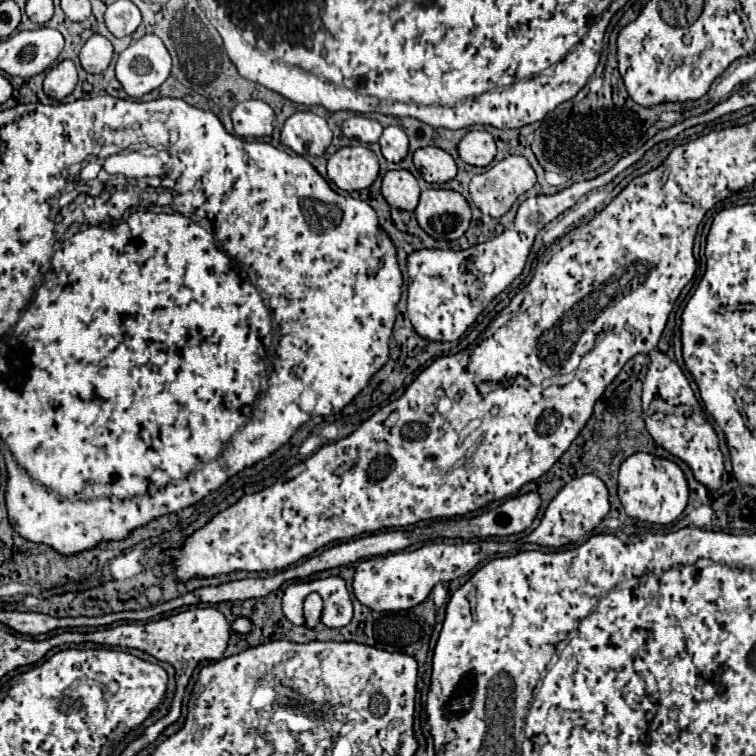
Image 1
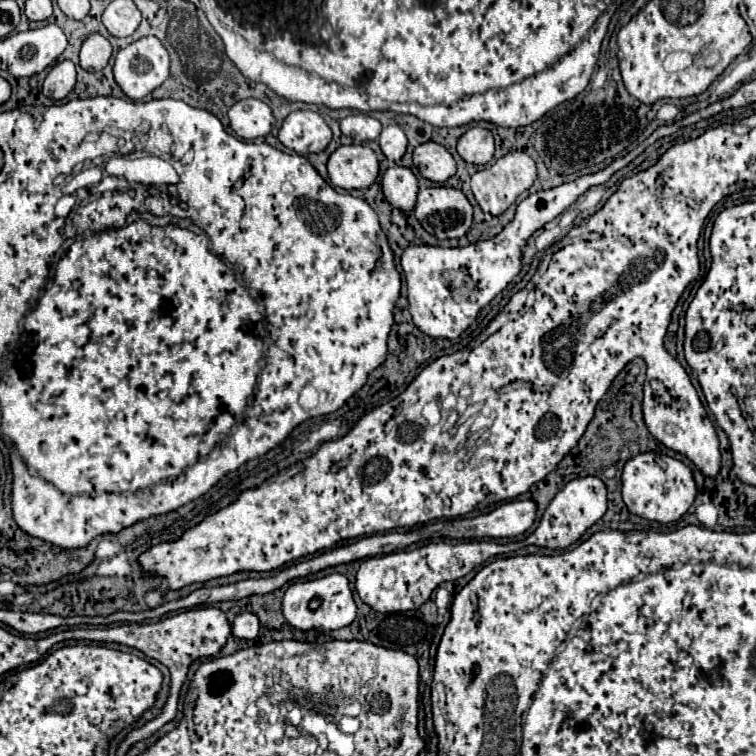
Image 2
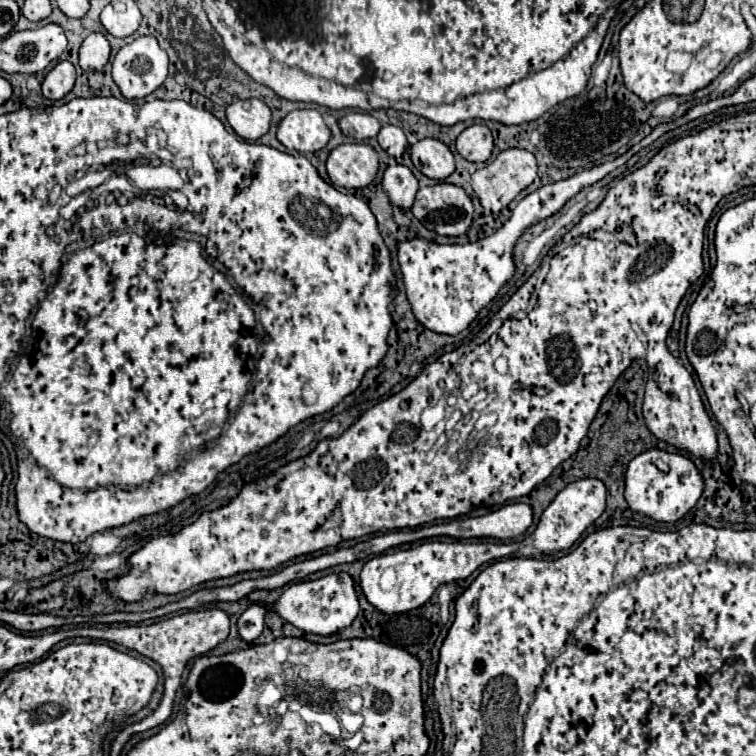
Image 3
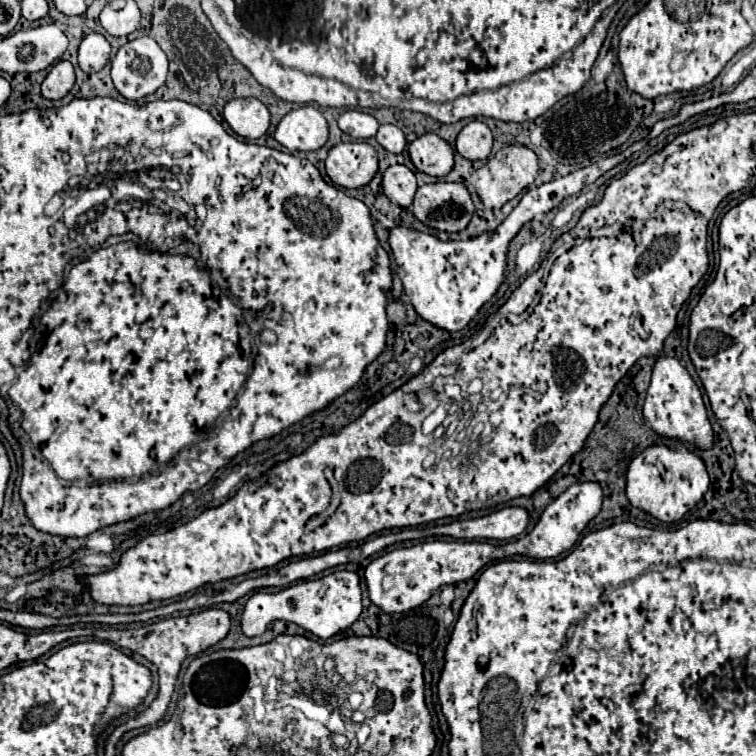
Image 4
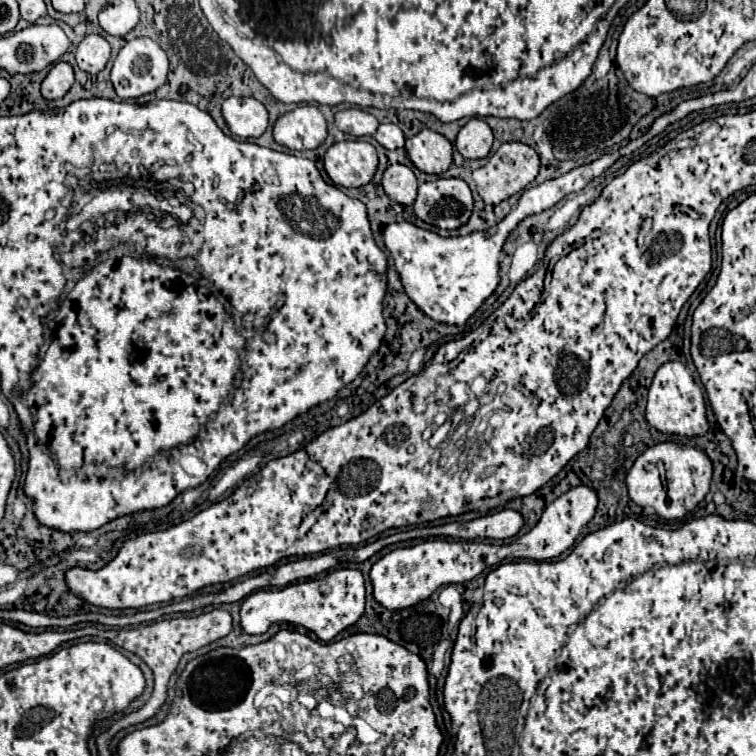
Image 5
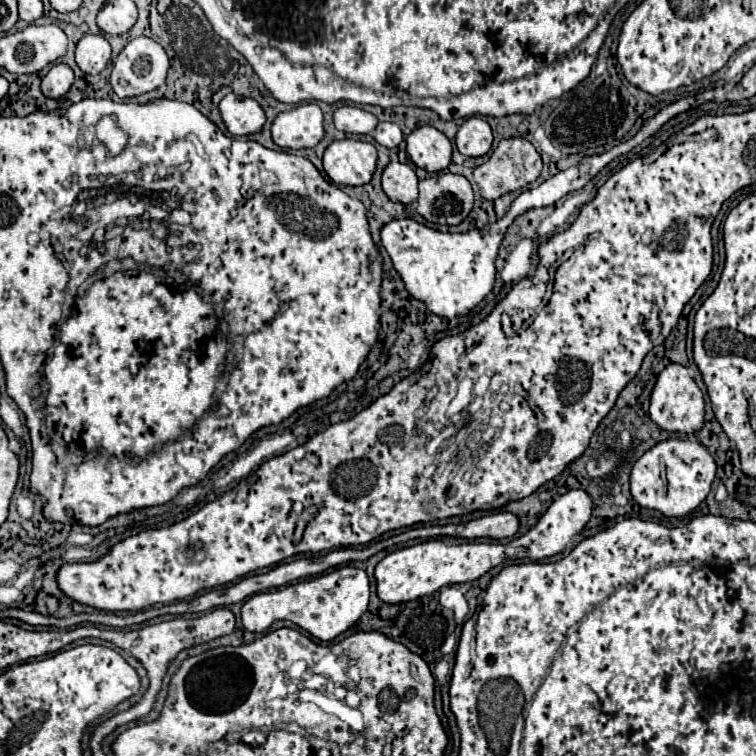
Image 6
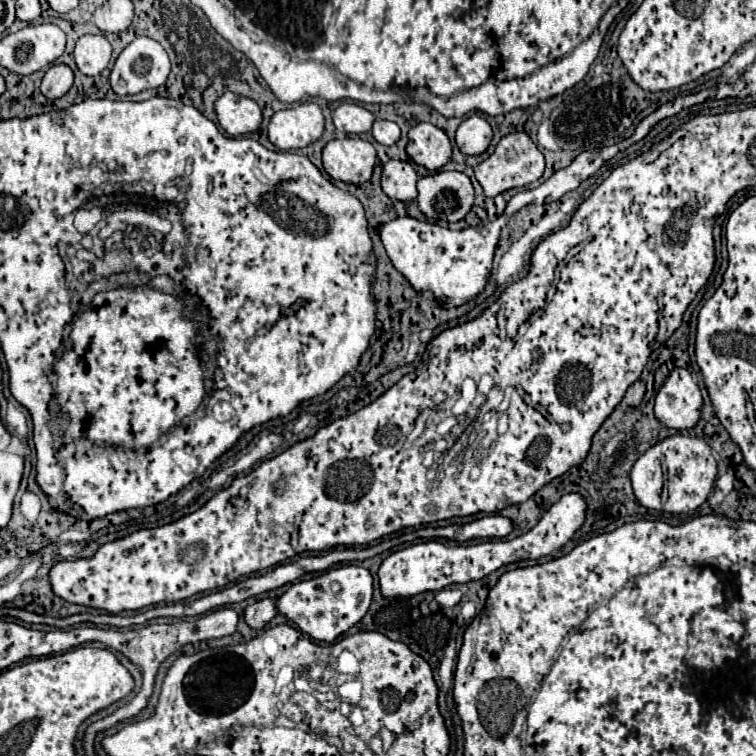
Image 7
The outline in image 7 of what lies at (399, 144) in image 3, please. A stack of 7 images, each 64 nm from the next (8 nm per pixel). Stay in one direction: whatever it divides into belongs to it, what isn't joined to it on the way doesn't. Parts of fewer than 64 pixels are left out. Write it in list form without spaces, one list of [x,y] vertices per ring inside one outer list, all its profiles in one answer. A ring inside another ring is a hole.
[[[376,120],[372,126],[372,136],[376,138],[376,142],[384,146],[392,146],[400,140],[400,128],[398,124],[388,122],[388,120]]]

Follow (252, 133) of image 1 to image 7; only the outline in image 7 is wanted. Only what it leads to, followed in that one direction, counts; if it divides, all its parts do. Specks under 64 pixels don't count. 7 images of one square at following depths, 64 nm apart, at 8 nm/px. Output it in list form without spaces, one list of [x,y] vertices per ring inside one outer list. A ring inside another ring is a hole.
[[[226,92],[216,100],[216,114],[220,126],[230,136],[242,136],[256,132],[262,124],[262,110],[260,106],[244,96],[234,92]]]

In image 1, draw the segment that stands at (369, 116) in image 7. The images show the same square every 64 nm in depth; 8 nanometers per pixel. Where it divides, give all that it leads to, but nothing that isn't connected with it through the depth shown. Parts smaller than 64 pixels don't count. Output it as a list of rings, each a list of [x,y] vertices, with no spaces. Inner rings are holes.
[[[356,114],[356,116],[350,116],[344,124],[342,124],[342,132],[346,138],[354,138],[354,140],[360,140],[364,144],[374,144],[378,142],[380,134],[382,134],[382,126],[378,120],[372,120],[368,116],[362,116],[362,114]]]

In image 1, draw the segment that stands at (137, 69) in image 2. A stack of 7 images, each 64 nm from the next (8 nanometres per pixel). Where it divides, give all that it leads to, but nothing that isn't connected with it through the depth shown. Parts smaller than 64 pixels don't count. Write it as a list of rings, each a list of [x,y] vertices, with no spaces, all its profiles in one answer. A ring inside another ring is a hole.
[[[154,34],[134,40],[116,62],[116,78],[130,98],[140,98],[164,84],[170,74],[172,58]]]

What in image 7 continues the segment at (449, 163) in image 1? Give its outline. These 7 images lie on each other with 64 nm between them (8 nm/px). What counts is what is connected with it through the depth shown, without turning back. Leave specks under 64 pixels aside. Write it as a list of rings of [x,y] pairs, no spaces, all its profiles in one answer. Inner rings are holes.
[[[430,122],[416,124],[408,132],[406,152],[412,162],[428,168],[430,172],[440,170],[452,156],[452,146],[448,136]]]

